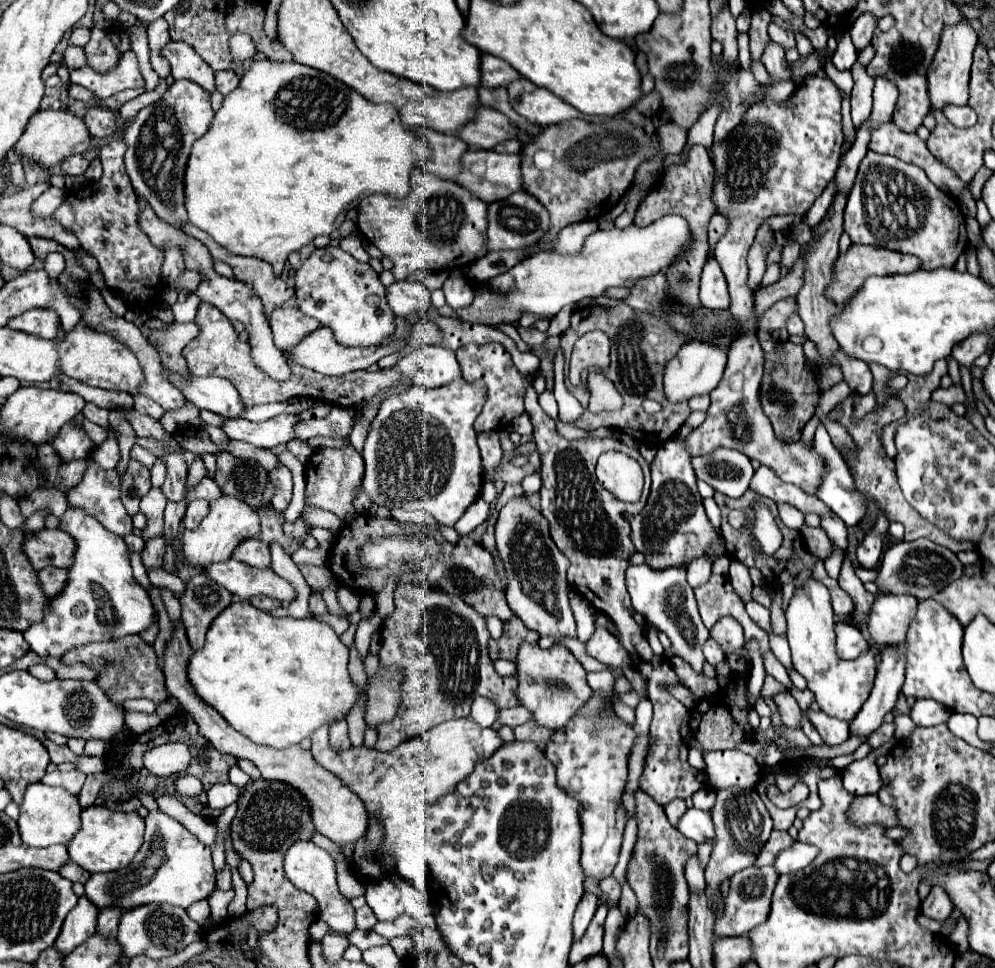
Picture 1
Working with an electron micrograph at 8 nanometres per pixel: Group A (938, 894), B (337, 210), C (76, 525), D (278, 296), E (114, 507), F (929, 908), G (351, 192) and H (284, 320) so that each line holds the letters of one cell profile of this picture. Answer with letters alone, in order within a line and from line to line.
A F
B G
C
D
E
H

